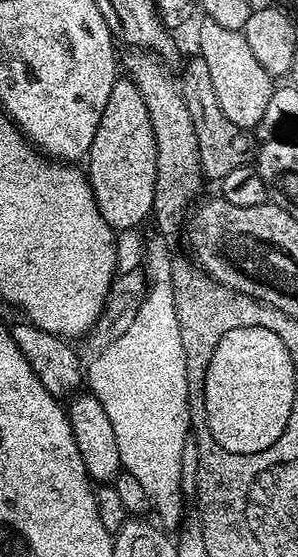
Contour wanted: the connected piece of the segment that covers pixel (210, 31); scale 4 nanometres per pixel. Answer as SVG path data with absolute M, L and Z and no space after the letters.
M203 19L201 23L198 28L197 51L204 58L204 62L208 62L208 74L212 74L216 102L220 102L224 118L228 118L228 122L236 122L236 126L241 128L257 129L264 118L268 98L275 90L275 81L264 70L264 66L256 62L256 54L252 54L241 32L224 30L224 26L216 26L216 22L207 19Z

